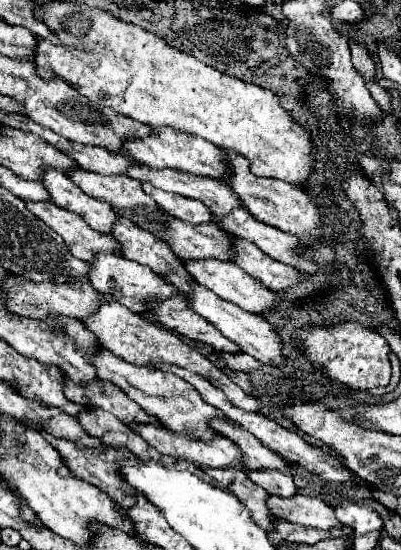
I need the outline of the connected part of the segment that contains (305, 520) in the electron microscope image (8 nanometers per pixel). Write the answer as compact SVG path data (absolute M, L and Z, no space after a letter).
M296 493L294 497L268 497L268 509L272 515L278 519L298 523L304 527L314 527L314 529L324 529L330 531L334 527L344 527L334 515L334 509L324 503L322 499L316 497L304 497Z

